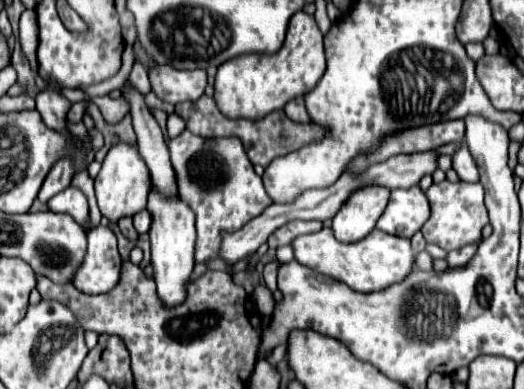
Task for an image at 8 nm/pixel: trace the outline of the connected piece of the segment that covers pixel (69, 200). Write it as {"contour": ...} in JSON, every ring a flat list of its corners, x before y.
{"contour":[[69,186,63,192,59,192,57,196,53,196,47,202,51,212,63,212,69,214,77,224,85,224,89,218,89,206,87,206,87,196,77,188,77,186]]}

